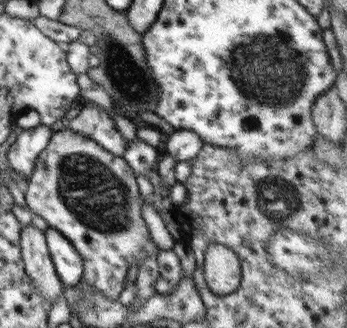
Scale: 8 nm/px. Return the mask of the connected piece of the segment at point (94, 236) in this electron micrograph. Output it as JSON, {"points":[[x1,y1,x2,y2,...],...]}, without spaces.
{"points":[[71,128,54,132,45,150,41,151,28,182,24,189,27,206,34,215,44,218,49,227,59,229,68,238,81,255,84,267,82,280,101,291,106,298,117,302,129,270,139,268,147,258,160,252,141,217,143,200,134,170,123,157,114,156,88,136]]}

